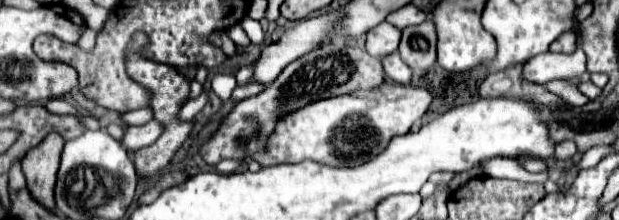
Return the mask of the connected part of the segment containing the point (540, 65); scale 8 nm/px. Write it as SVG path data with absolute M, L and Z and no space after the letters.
M577 29L577 49L572 54L538 54L524 64L524 78L536 84L550 80L572 80L586 72L586 54L581 48L581 34Z

